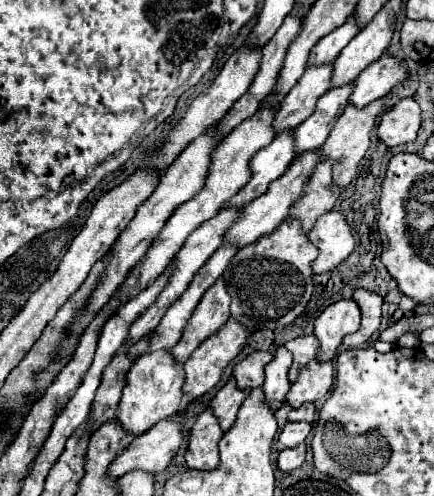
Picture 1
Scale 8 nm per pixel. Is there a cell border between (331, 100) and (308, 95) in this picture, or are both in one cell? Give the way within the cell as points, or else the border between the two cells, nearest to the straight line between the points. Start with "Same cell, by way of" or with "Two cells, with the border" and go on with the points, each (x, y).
Two cells, with the border (295, 130), (298, 125), (301, 125), (314, 113), (318, 99), (329, 89)

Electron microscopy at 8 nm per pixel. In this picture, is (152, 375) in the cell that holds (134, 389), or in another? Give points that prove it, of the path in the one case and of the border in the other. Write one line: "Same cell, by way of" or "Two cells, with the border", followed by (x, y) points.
Same cell, by way of (146, 385)

